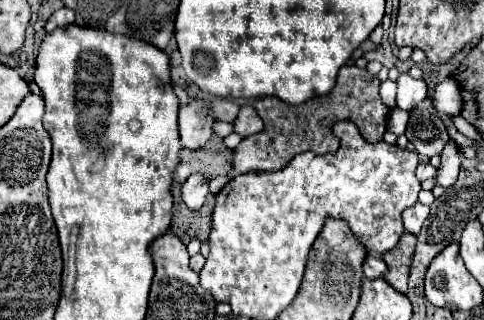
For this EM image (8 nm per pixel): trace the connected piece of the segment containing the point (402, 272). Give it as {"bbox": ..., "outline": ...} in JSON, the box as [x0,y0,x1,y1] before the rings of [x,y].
{"bbox":[384,233,416,293],"outline":[[[404,233],[398,245],[384,253],[384,261],[388,265],[388,273],[384,279],[400,293],[406,293],[408,287],[408,275],[410,275],[410,263],[416,247],[416,235]]]}

